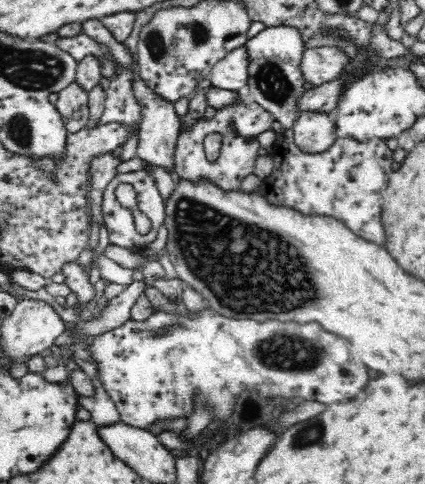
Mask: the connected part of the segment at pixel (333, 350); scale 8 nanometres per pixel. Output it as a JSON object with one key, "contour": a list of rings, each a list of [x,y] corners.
{"contour":[[[207,304],[205,306],[205,309],[202,310],[199,313],[194,314],[193,313],[193,318],[187,318],[185,316],[171,316],[170,314],[167,314],[166,312],[160,311],[160,310],[154,310],[154,312],[144,321],[135,321],[132,319],[127,320],[124,322],[121,327],[118,328],[112,328],[108,332],[103,332],[102,334],[99,334],[95,339],[94,342],[89,346],[89,351],[91,351],[93,357],[99,361],[99,365],[97,365],[97,369],[99,370],[99,379],[101,380],[101,383],[103,384],[103,387],[105,387],[105,391],[107,394],[109,394],[109,397],[113,402],[115,403],[115,406],[117,407],[117,412],[119,412],[119,417],[121,418],[121,421],[123,423],[127,423],[128,425],[140,428],[145,430],[147,426],[151,426],[152,423],[155,423],[157,419],[171,419],[171,417],[187,417],[189,413],[192,412],[194,403],[194,396],[201,396],[203,400],[207,400],[207,404],[211,404],[213,406],[213,412],[214,412],[214,417],[215,419],[227,419],[231,415],[231,411],[233,411],[233,405],[235,405],[235,401],[238,401],[238,398],[240,394],[247,392],[247,391],[257,391],[259,395],[263,396],[264,398],[269,398],[269,397],[284,397],[285,399],[295,397],[296,395],[300,395],[305,401],[315,401],[321,404],[324,404],[325,406],[331,406],[335,403],[341,403],[341,402],[349,402],[352,400],[357,399],[357,395],[363,391],[363,388],[367,386],[367,383],[369,383],[369,373],[368,373],[368,368],[365,367],[361,363],[361,358],[359,357],[359,354],[357,351],[355,351],[355,348],[351,345],[351,342],[348,341],[348,339],[345,338],[340,338],[338,335],[329,333],[317,322],[311,322],[311,323],[304,323],[304,324],[297,324],[297,322],[279,322],[277,320],[267,320],[267,321],[262,321],[262,322],[257,322],[255,320],[249,320],[249,319],[229,319],[225,318],[219,314],[212,313],[210,309],[208,309]]]}

